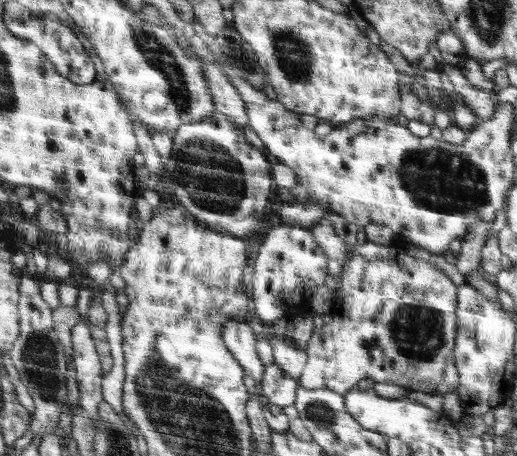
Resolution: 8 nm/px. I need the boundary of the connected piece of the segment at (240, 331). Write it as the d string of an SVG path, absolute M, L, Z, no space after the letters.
M231 319L226 321L222 329L222 337L225 339L227 349L234 354L234 357L242 364L259 387L263 380L264 363L259 359L256 343L258 337L253 329L243 321Z

